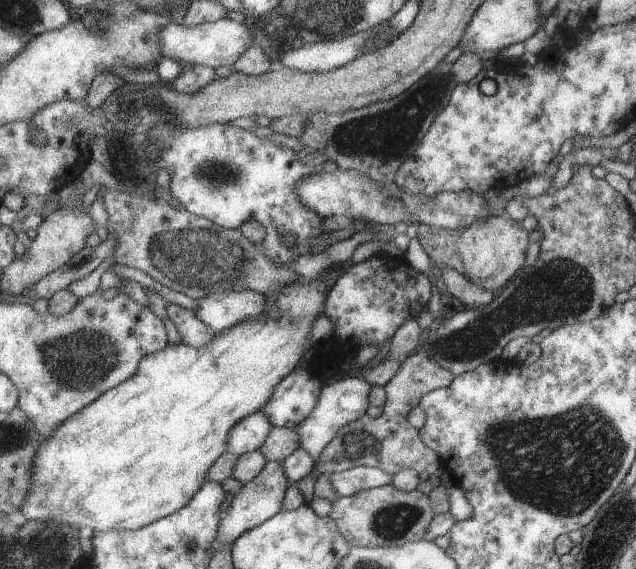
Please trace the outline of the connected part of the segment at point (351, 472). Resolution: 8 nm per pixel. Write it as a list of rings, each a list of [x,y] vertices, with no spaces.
[[[357,466],[342,472],[332,472],[330,482],[340,496],[350,496],[361,490],[392,483],[392,475],[373,466]]]

